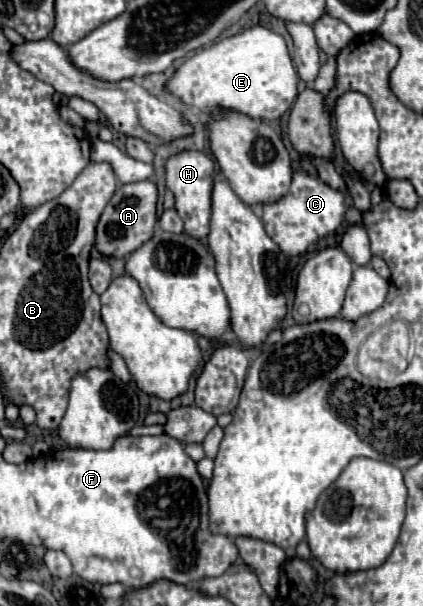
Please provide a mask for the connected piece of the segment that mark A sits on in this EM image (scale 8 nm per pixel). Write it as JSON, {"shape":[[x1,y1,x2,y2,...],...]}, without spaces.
{"shape":[[154,181,120,185,100,217,96,229,96,249,102,255,126,257,138,247,142,247,148,239,152,239,154,225,156,225,156,201,158,201,158,189]]}

